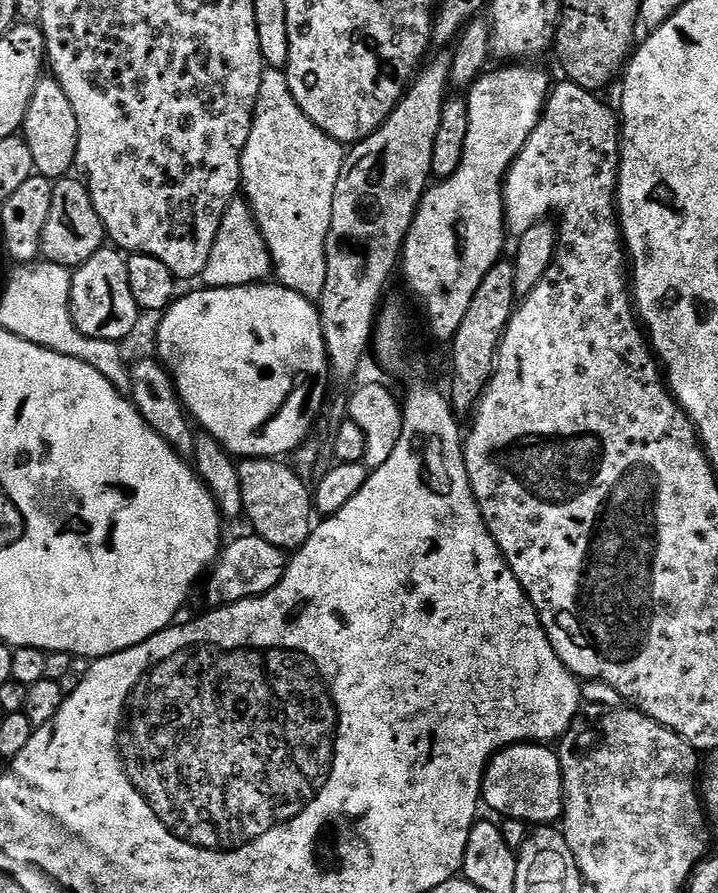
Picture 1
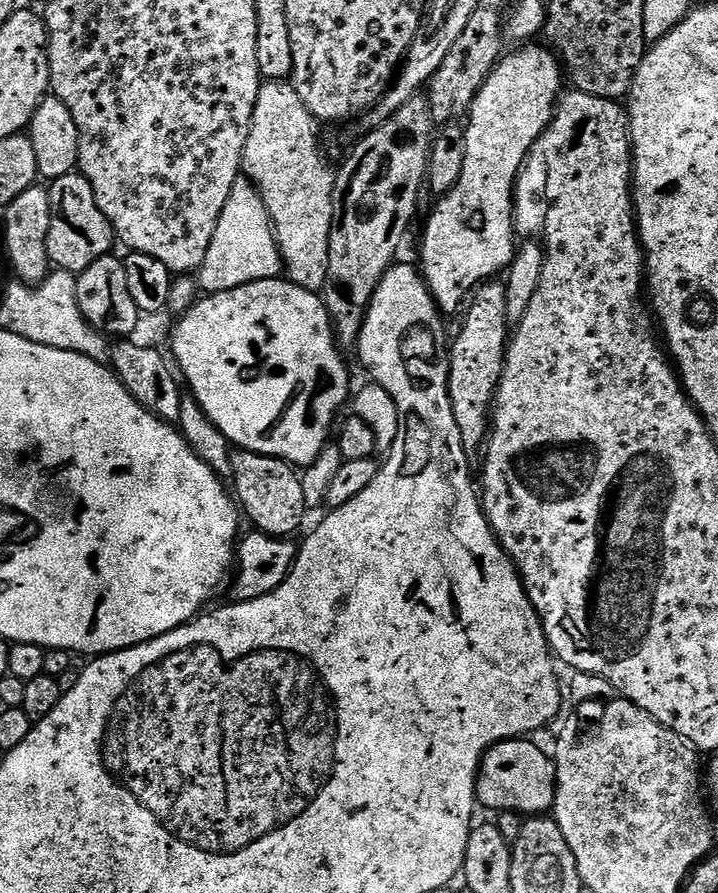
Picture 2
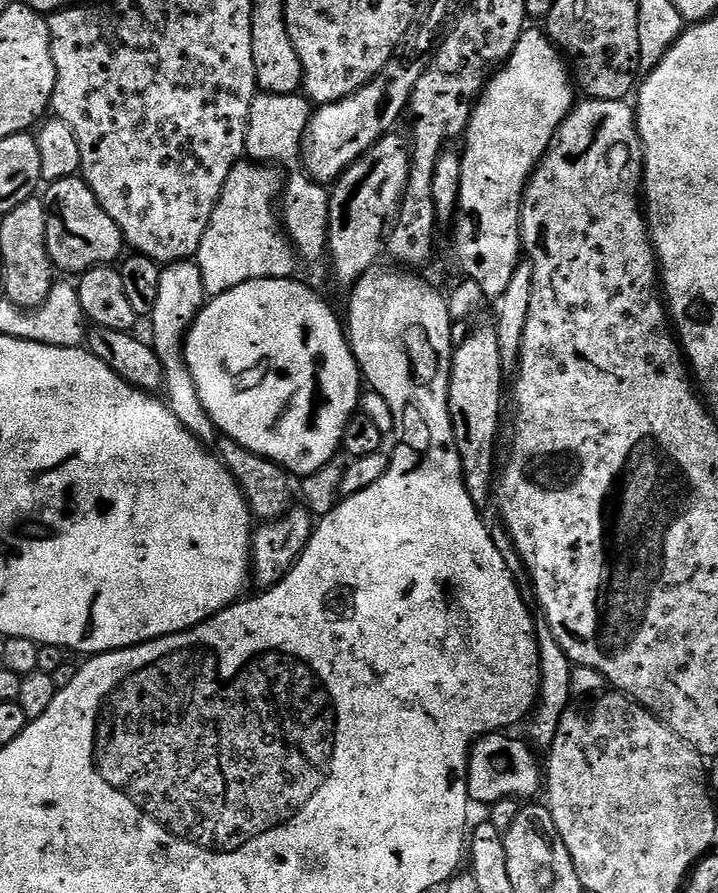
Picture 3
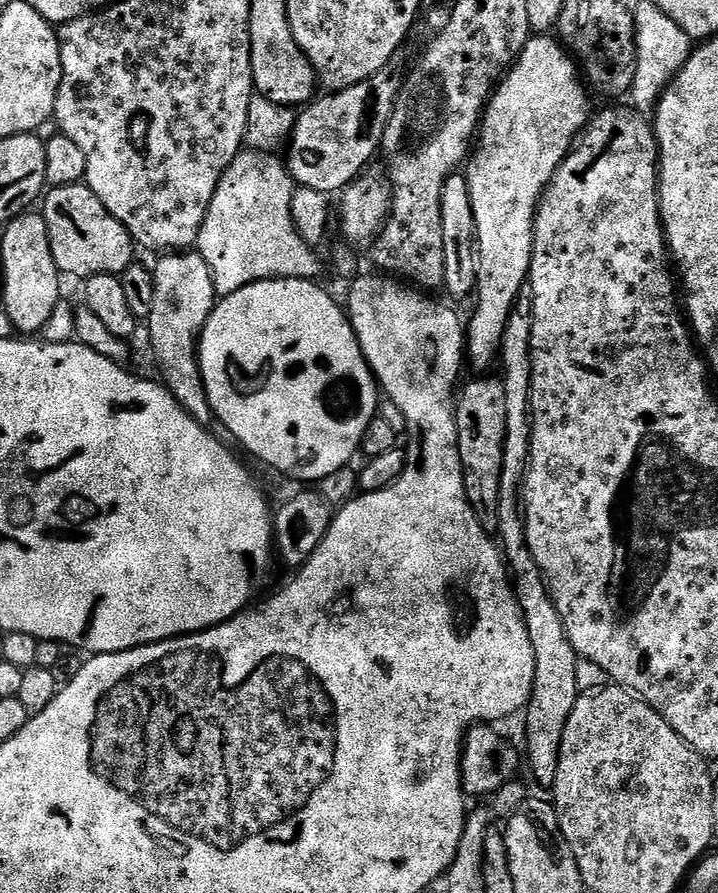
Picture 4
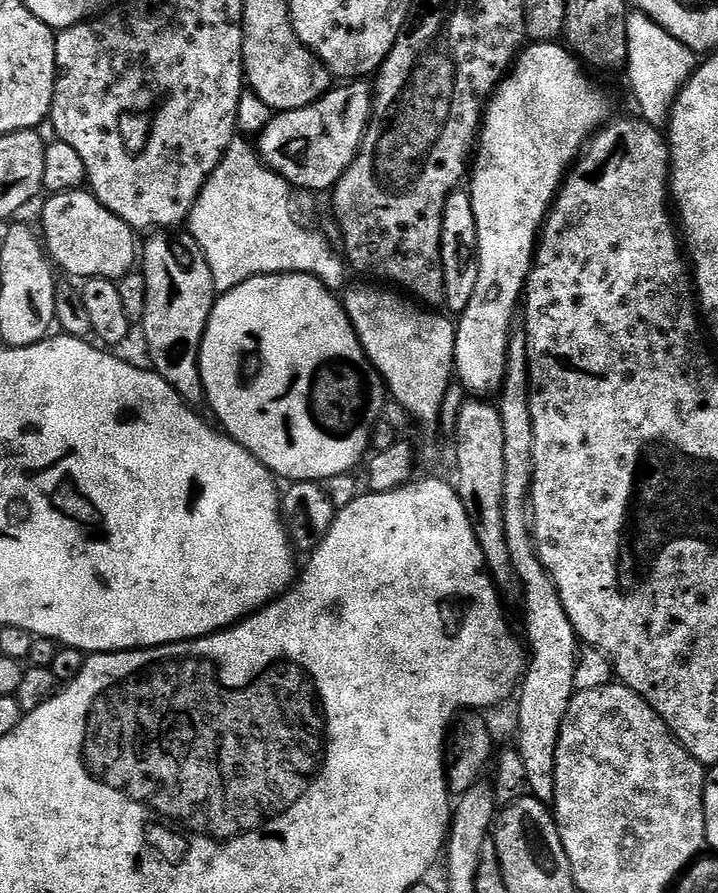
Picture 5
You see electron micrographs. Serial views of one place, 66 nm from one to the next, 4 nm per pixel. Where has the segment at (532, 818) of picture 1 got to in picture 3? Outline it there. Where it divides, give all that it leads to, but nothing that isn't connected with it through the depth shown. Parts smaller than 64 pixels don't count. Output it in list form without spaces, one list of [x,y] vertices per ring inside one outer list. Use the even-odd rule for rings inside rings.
[[[503,731],[489,732],[473,743],[468,753],[468,799],[473,805],[491,806],[503,800],[531,801],[541,795],[546,776],[542,764],[520,740]]]

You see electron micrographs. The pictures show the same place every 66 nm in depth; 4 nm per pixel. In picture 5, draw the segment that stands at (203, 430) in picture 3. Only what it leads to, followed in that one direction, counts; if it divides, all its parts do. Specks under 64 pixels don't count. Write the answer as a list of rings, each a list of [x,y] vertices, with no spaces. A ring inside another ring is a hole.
[[[152,234],[142,244],[142,271],[146,278],[146,314],[142,329],[144,328],[144,340],[148,343],[148,352],[152,355],[151,367],[154,371],[184,399],[185,404],[200,406],[206,400],[200,373],[200,347],[218,293],[210,274],[210,266],[196,241],[188,234],[172,235],[176,234]]]

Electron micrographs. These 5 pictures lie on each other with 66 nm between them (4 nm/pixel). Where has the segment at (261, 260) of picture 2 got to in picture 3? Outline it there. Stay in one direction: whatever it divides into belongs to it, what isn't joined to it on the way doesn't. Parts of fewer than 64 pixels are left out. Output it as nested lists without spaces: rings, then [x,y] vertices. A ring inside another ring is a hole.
[[[248,158],[230,170],[218,206],[206,226],[202,246],[194,257],[202,274],[205,297],[226,294],[226,290],[251,280],[282,280],[297,275],[297,253],[282,227],[277,205],[272,205],[272,200],[279,201],[282,196],[282,176],[280,180],[276,172],[275,167]]]

